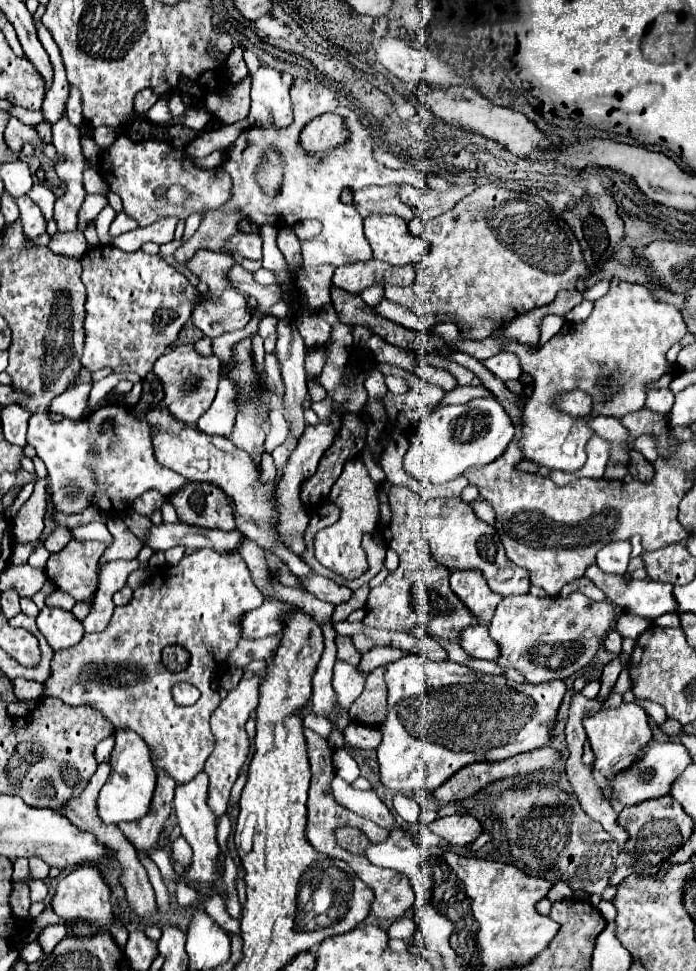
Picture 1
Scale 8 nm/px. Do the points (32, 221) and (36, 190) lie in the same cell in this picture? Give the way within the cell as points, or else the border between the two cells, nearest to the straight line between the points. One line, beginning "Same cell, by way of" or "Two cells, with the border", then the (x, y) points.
Two cells, with the border (26, 196), (29, 196), (41, 208), (41, 211), (43, 212), (43, 215), (45, 216), (45, 219), (48, 222)

